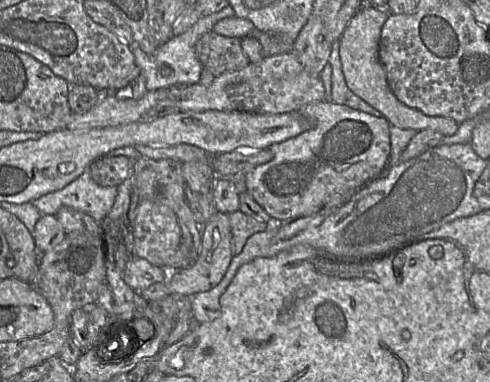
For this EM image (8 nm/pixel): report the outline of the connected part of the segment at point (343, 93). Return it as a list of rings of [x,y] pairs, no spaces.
[[[334,41],[331,44],[328,64],[332,67],[331,102],[362,111],[378,118],[384,118],[378,110],[356,96],[347,86],[340,59],[339,41]]]

